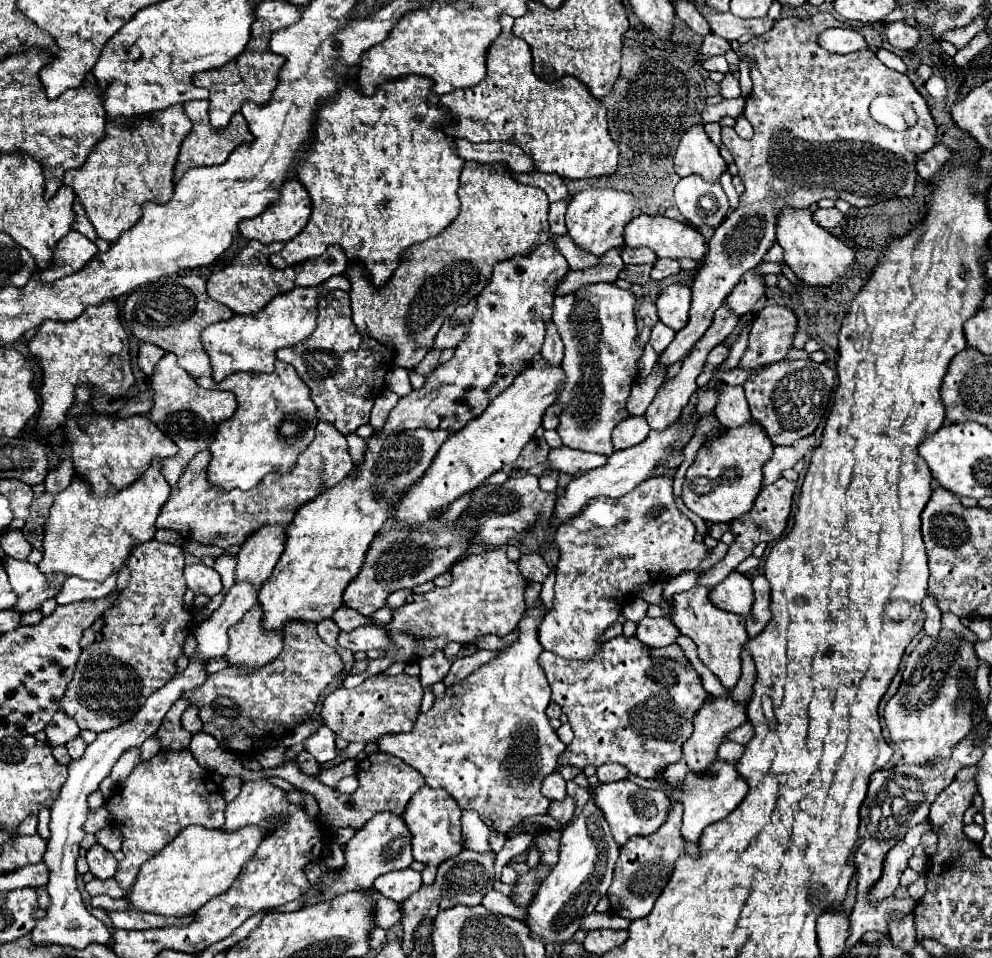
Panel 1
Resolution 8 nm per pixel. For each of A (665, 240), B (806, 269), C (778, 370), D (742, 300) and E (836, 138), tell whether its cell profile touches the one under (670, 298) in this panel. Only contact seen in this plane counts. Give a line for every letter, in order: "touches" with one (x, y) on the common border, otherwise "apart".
A: apart
B: apart
C: apart
D: apart
E: touches (689, 309)

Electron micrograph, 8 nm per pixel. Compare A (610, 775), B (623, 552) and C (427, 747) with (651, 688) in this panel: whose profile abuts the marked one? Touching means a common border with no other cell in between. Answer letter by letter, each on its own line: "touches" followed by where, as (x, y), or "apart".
A: touches (616, 763)
B: touches (575, 659)
C: touches (545, 675)

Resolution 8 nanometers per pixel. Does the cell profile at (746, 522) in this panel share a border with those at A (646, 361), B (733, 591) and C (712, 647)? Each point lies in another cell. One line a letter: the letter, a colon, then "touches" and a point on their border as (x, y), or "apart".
A: apart
B: touches (723, 579)
C: touches (704, 586)

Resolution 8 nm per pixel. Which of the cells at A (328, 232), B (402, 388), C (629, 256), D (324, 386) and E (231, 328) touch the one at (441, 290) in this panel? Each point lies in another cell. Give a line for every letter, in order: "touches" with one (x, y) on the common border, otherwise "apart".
A: touches (450, 222)
B: touches (401, 367)
C: apart
D: touches (366, 334)
E: touches (348, 280)

